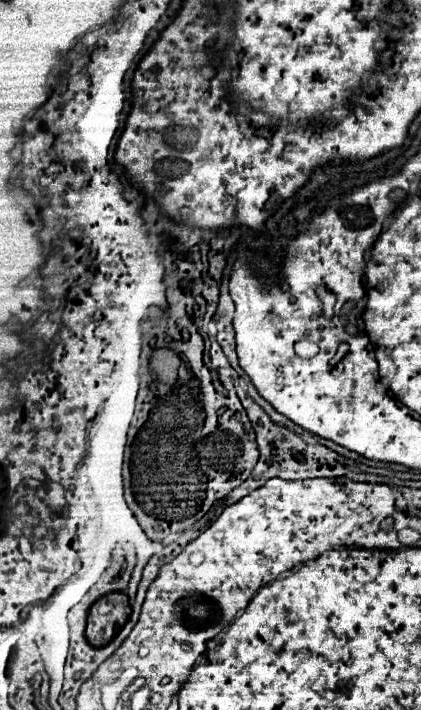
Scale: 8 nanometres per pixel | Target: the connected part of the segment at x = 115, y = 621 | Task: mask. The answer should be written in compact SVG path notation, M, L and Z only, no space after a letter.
M109 592L101 596L89 610L85 636L93 646L109 644L119 628L127 622L131 614L131 604L125 592Z

